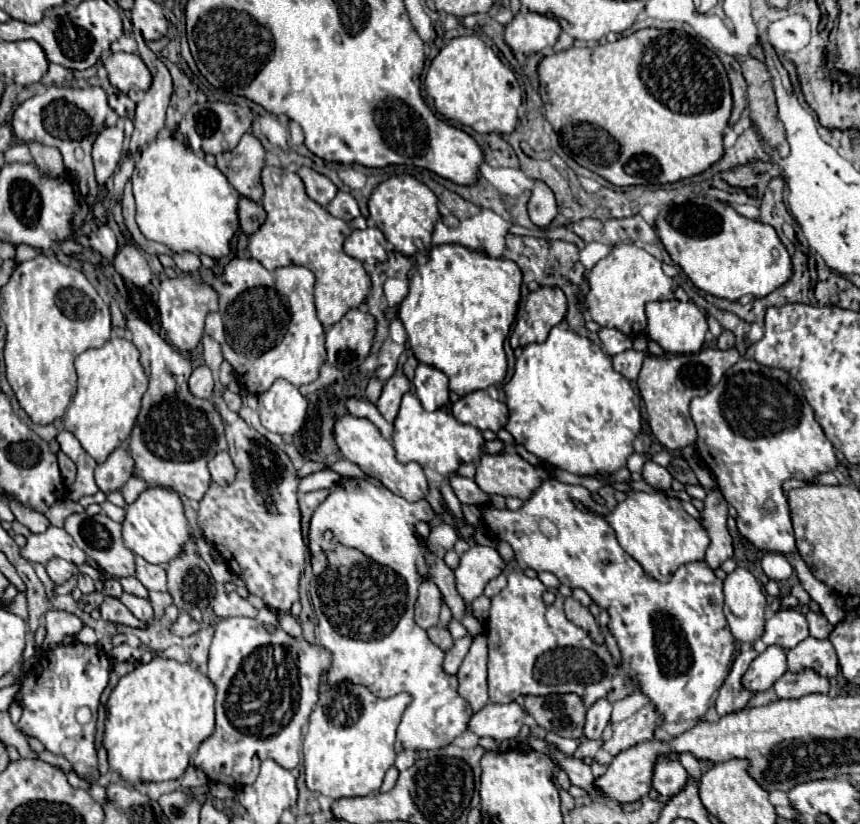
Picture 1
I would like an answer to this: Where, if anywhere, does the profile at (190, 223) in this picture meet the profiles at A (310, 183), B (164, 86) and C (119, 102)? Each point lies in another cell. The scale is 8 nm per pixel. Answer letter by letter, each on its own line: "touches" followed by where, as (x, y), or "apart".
A: apart
B: touches (149, 141)
C: apart

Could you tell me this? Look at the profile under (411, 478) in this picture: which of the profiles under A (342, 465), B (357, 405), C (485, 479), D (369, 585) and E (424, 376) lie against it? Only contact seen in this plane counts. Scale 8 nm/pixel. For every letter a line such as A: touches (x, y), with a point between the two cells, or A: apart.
A: touches (356, 465)
B: touches (374, 425)
C: apart
D: touches (401, 495)
E: apart

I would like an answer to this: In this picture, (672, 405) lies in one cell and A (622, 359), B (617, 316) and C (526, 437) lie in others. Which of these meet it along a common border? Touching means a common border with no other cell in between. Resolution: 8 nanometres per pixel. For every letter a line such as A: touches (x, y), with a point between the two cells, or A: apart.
A: touches (640, 369)
B: apart
C: touches (640, 398)

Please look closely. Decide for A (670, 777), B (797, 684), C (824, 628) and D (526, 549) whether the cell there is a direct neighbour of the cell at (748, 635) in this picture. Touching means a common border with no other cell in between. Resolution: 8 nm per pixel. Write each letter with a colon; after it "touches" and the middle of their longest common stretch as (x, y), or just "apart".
A: apart
B: apart
C: apart
D: touches (725, 615)

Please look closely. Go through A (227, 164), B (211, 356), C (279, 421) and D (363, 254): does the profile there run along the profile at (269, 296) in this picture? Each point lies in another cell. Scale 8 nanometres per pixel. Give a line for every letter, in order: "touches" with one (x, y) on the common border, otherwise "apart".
A: apart
B: touches (217, 342)
C: touches (279, 379)
D: apart

